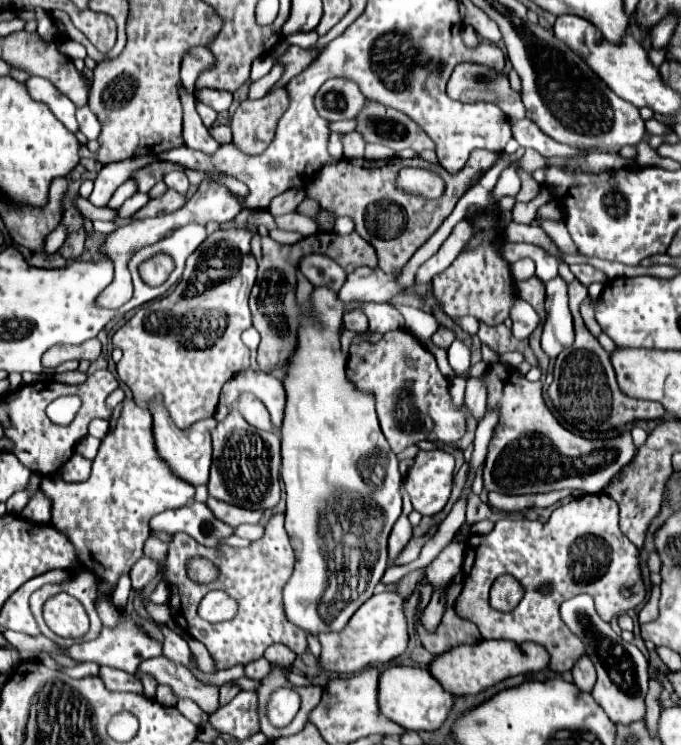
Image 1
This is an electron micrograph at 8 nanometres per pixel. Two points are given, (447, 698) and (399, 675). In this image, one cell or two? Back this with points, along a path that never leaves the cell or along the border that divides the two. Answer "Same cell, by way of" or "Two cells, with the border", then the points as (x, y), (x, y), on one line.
Same cell, by way of (422, 697)

